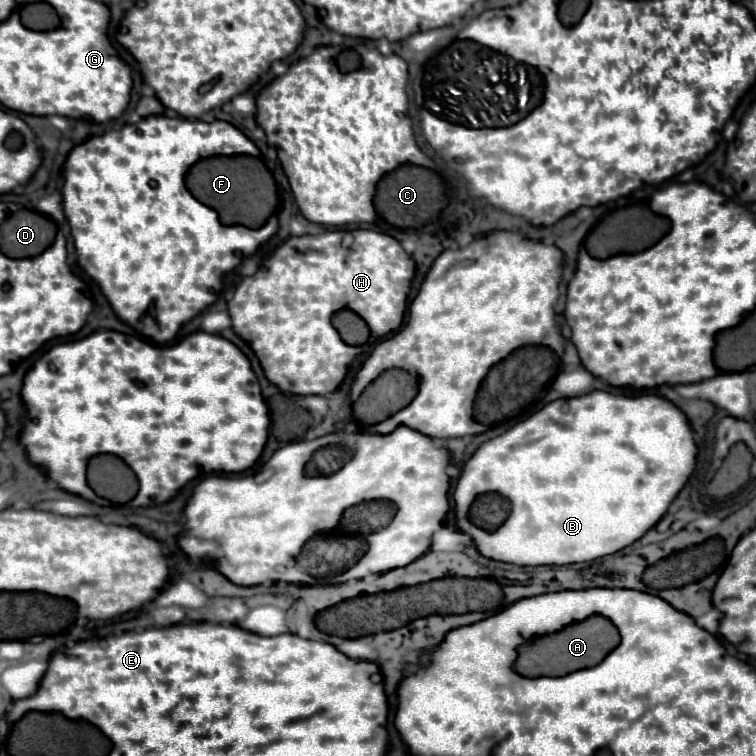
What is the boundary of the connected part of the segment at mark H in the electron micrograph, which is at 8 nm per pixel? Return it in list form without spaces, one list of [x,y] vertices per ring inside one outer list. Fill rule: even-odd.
[[[329,230],[325,234],[315,234],[315,236],[291,236],[289,240],[285,240],[269,260],[265,260],[265,268],[267,270],[257,270],[253,276],[247,276],[241,280],[241,284],[237,286],[235,290],[235,296],[229,300],[229,314],[231,314],[231,320],[233,320],[233,330],[243,338],[247,340],[251,346],[253,346],[253,352],[257,354],[261,366],[263,366],[263,372],[267,376],[269,382],[273,382],[275,386],[279,386],[283,392],[289,392],[289,394],[299,394],[299,396],[323,396],[323,394],[329,394],[329,392],[335,392],[341,382],[345,380],[347,372],[349,372],[349,366],[351,362],[361,354],[361,348],[357,346],[349,346],[341,340],[339,332],[333,328],[331,324],[331,316],[343,308],[349,308],[353,312],[359,312],[361,318],[365,318],[365,322],[369,324],[369,328],[373,330],[373,336],[387,336],[389,332],[397,330],[403,322],[403,314],[405,314],[405,304],[407,304],[407,294],[409,294],[409,288],[411,288],[411,280],[415,276],[415,260],[403,250],[403,246],[389,234],[381,234],[381,232],[373,232],[373,230],[351,230],[349,234],[353,236],[353,244],[351,246],[343,246],[343,238],[345,238],[347,232],[343,230]]]

